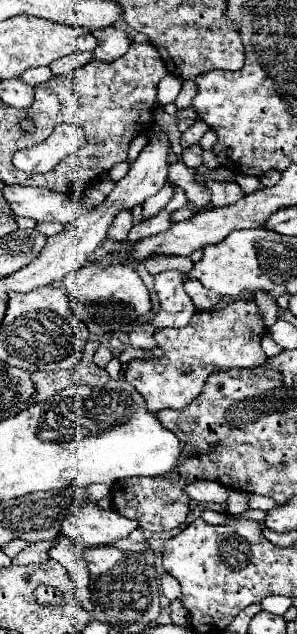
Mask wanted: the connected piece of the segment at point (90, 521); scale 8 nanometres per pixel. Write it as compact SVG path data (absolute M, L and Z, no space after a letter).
M96 499L76 513L68 515L62 525L62 535L70 537L80 547L108 545L122 537L128 537L138 527L138 521L120 517L116 511L102 511L96 507Z

